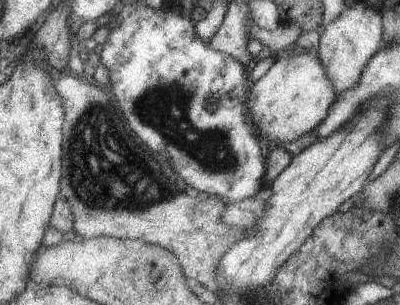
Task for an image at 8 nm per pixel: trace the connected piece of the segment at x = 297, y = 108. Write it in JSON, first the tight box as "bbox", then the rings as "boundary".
{"bbox":[248,50,337,147],"boundary":[[[314,50],[295,51],[276,58],[272,67],[249,88],[248,112],[251,122],[259,129],[261,138],[267,138],[271,147],[283,142],[293,142],[303,134],[317,130],[327,118],[330,108],[337,100],[334,83],[327,74],[325,63]]]}

